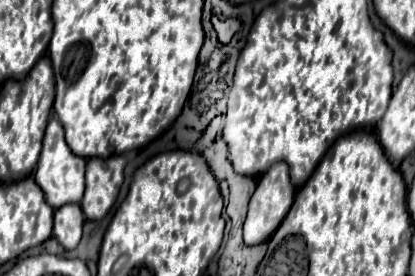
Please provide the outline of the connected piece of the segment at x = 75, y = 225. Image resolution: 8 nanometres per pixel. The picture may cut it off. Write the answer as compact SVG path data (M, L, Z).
M65 205L55 211L55 227L53 237L61 243L63 249L71 251L79 245L81 231L83 231L83 211L79 205Z

